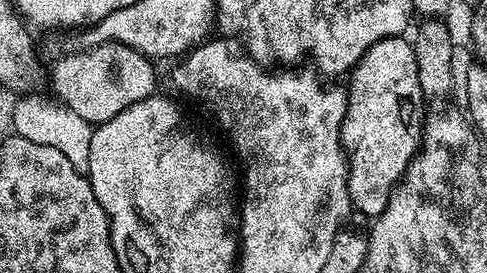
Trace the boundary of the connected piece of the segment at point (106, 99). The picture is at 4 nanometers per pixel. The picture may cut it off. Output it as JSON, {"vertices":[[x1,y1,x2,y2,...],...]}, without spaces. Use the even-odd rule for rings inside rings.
{"vertices":[[99,44,87,52,61,56,53,64,56,65,50,68,51,95,67,111,78,114,78,118,93,126,106,123,114,114,122,114,134,102,153,95,155,89,152,88,156,84,153,61,125,44]]}

